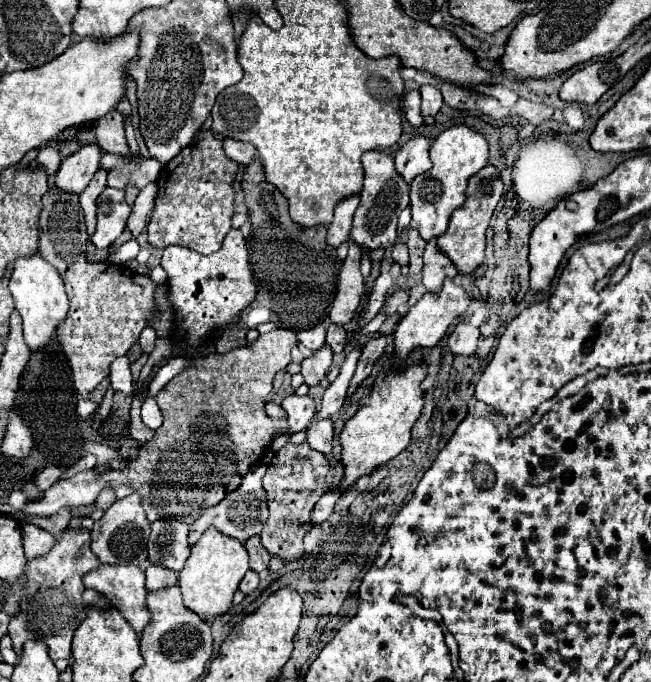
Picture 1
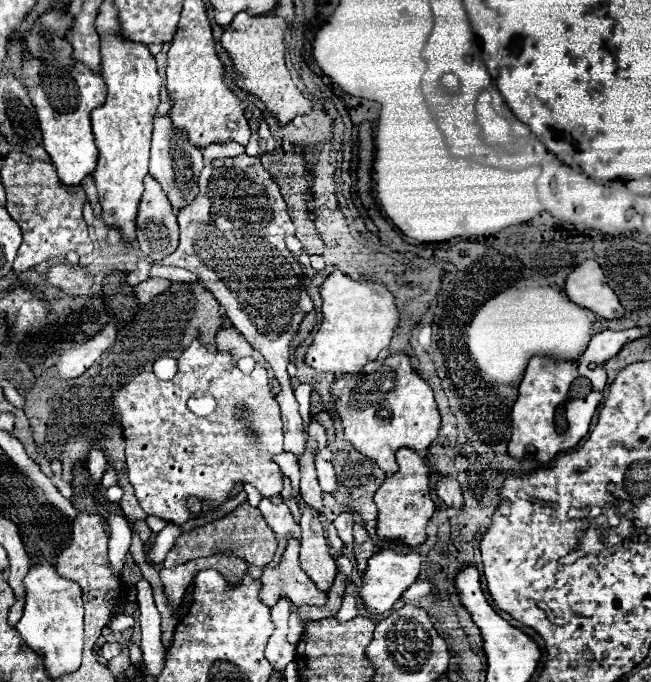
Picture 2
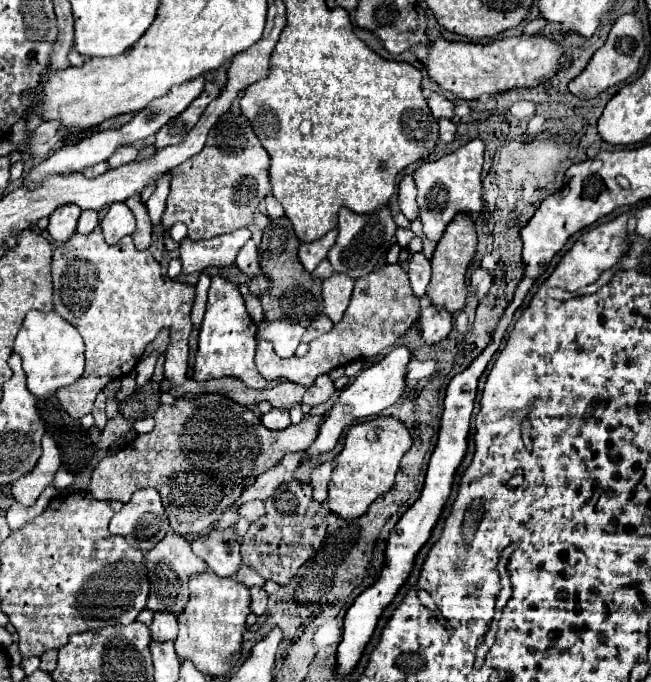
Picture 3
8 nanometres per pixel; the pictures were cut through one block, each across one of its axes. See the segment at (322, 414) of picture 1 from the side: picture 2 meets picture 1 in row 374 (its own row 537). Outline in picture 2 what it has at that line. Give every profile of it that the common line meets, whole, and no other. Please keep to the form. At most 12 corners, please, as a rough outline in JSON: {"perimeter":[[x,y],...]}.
{"perimeter":[[342,512],[334,526],[344,544],[352,544],[352,512]]}

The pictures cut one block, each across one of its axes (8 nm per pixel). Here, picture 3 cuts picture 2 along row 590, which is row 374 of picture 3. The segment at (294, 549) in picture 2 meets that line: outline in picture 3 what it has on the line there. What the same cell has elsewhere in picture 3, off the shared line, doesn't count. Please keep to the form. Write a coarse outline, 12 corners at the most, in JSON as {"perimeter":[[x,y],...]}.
{"perimeter":[[386,264],[356,280],[344,318],[278,358],[258,342],[266,380],[312,386],[374,358],[420,316],[406,270]]}

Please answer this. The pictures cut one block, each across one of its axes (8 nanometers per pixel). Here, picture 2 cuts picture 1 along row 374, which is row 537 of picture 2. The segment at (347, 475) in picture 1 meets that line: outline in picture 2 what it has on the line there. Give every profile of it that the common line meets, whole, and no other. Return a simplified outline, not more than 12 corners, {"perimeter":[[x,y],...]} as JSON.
{"perimeter":[[410,448],[376,490],[376,536],[418,546],[434,514],[428,462]]}

